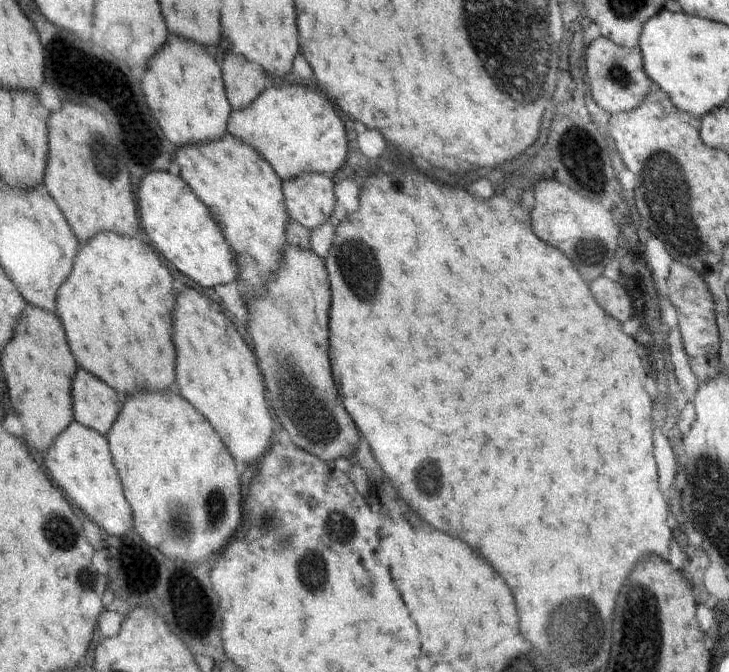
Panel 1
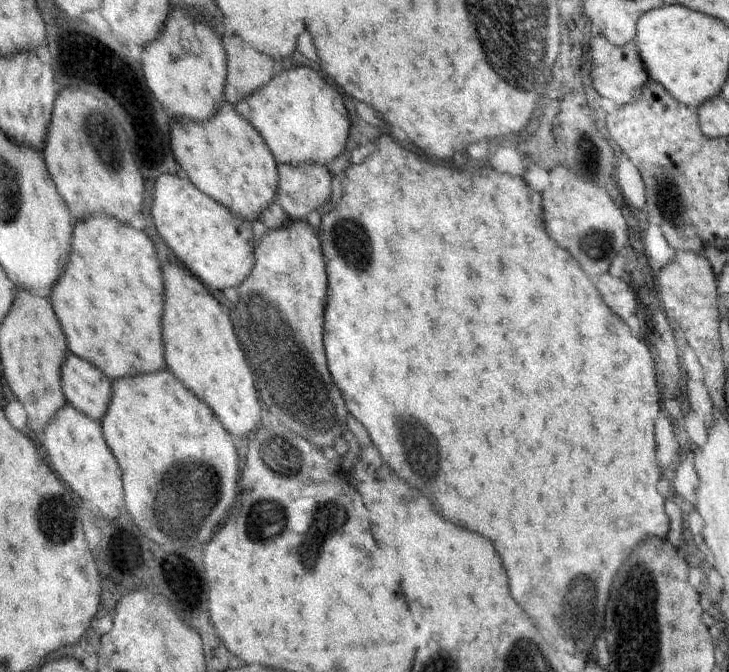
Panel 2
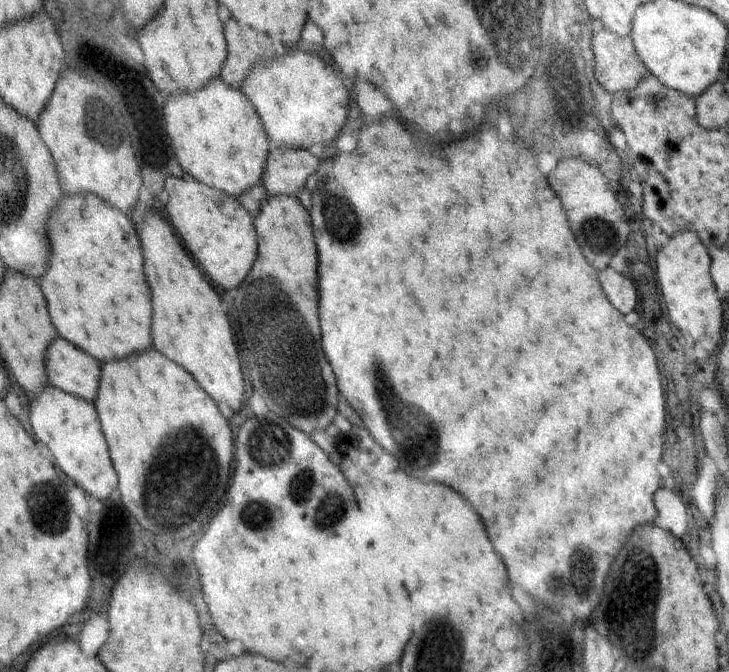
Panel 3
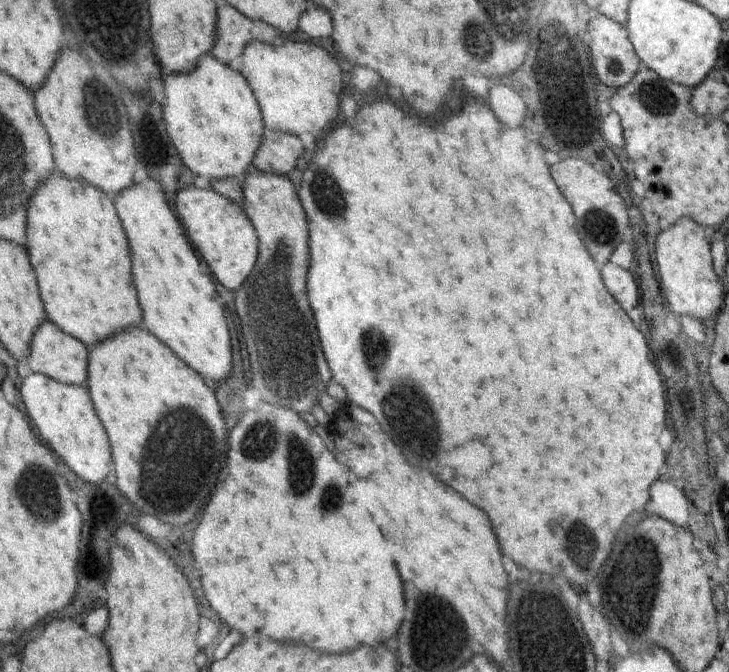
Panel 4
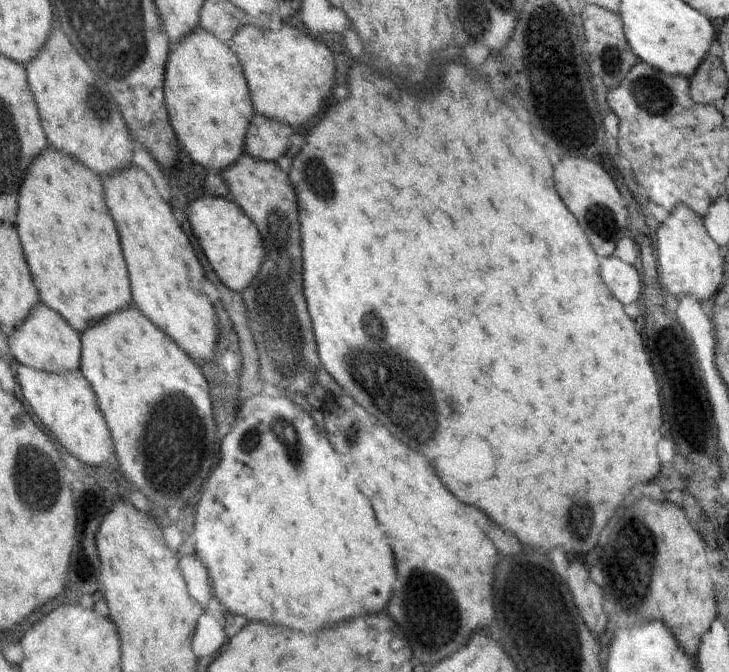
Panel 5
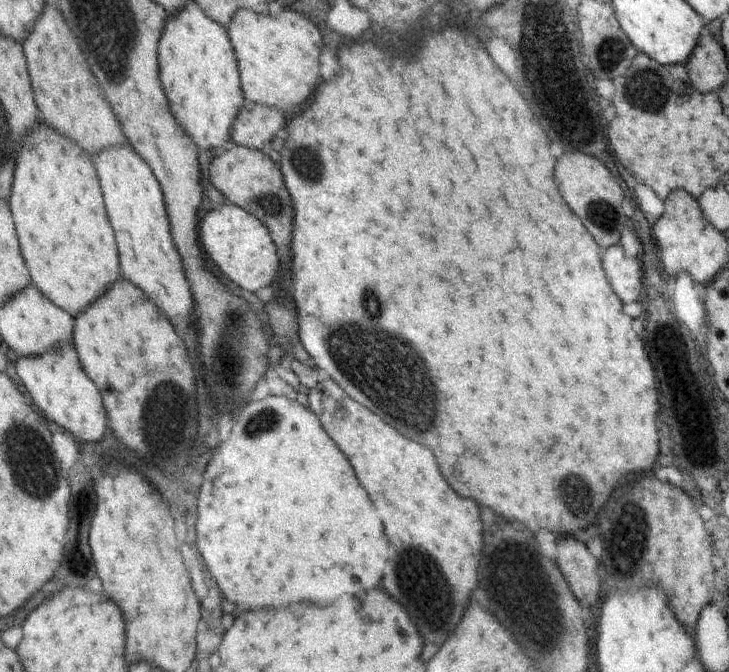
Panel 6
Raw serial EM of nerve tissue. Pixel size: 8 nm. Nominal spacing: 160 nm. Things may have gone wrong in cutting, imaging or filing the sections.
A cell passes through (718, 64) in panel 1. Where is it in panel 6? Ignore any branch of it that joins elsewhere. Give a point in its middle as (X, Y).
(659, 22)

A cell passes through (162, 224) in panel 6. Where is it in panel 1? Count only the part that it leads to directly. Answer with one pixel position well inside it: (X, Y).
(219, 375)

